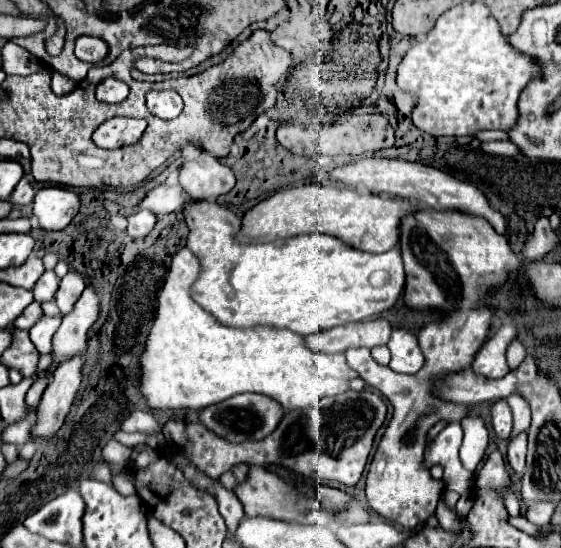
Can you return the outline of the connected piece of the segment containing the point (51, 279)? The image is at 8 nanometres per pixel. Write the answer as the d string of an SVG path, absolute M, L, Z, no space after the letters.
M44 271L44 275L36 281L32 293L34 293L34 299L36 301L50 301L54 299L54 293L58 291L58 275L54 271Z

